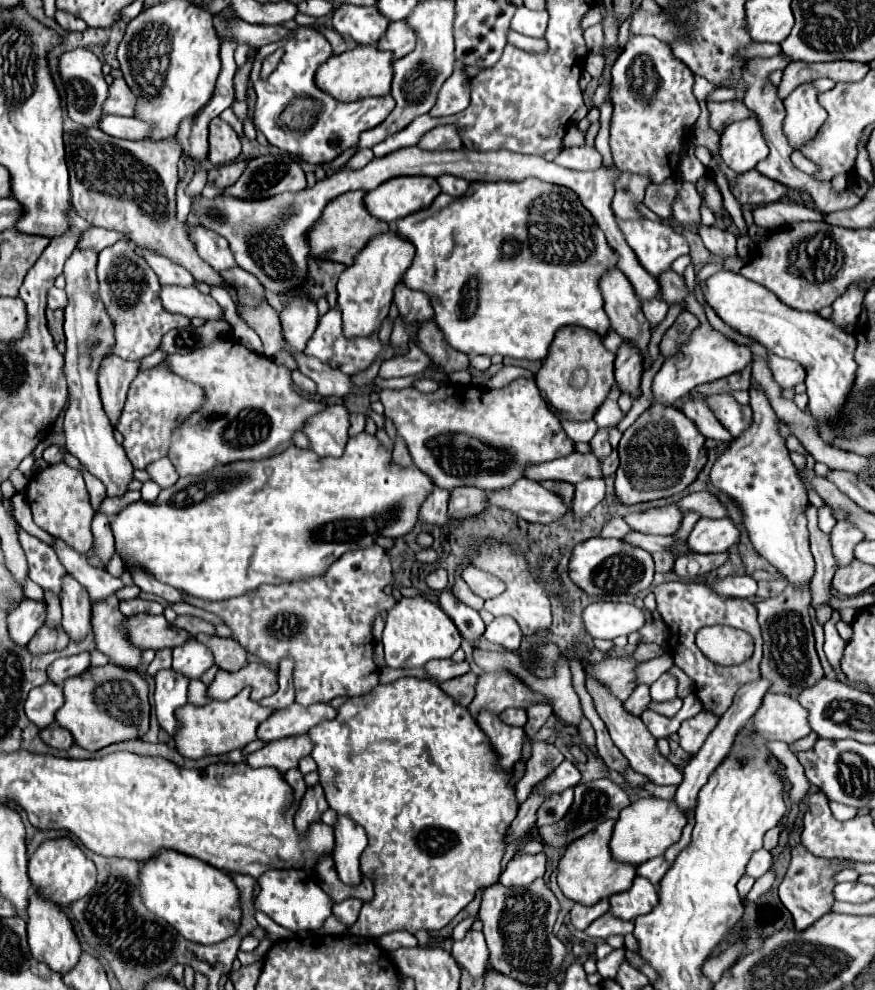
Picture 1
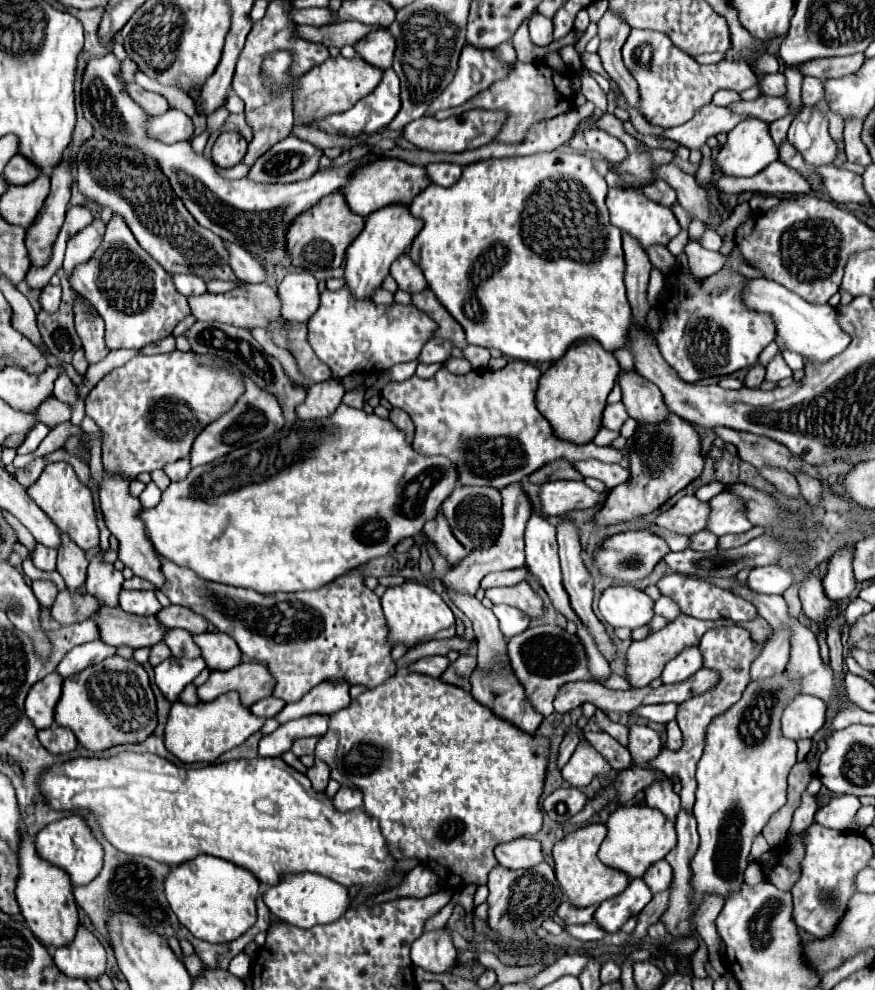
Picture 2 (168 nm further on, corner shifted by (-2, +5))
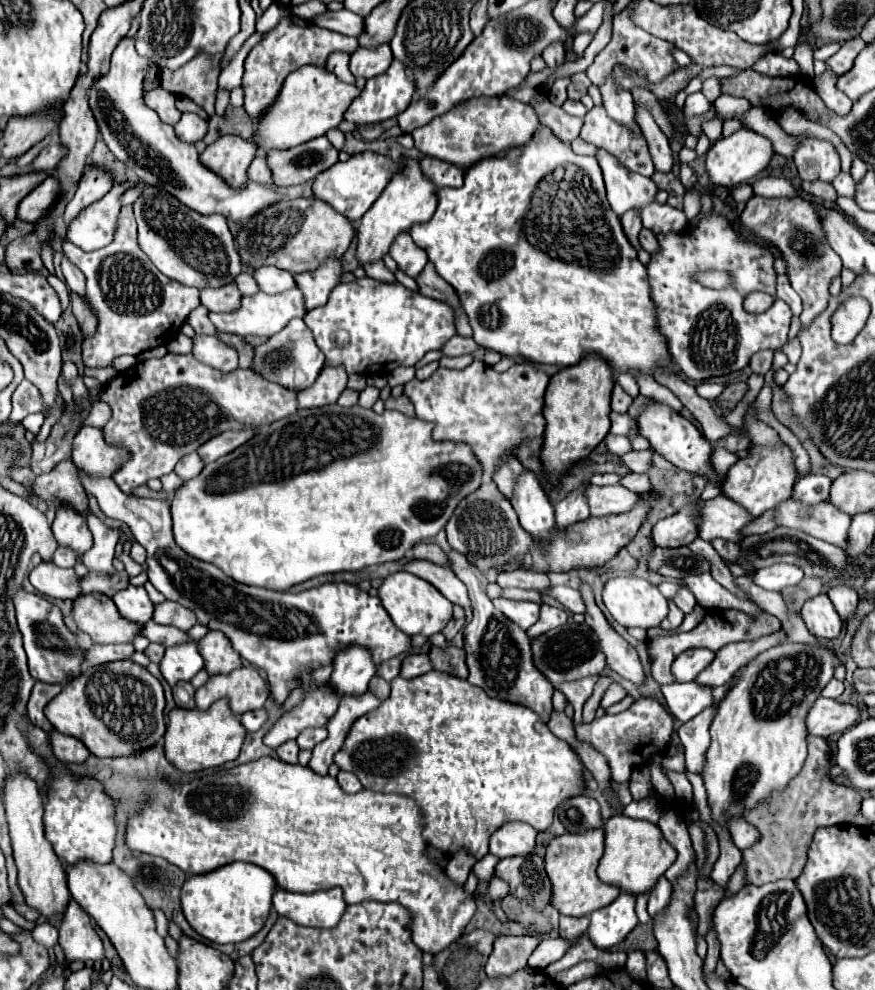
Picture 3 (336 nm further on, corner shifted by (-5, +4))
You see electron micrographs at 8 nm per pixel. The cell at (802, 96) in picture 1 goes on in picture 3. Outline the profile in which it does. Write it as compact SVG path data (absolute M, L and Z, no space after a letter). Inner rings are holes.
M798 136L800 146L796 148L794 162L802 180L832 182L840 174L840 156L834 146L824 140L810 140Z

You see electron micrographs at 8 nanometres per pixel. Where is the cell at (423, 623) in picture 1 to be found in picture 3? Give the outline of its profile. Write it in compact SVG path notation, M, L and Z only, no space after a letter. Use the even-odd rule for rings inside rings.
M394 572L384 578L382 586L378 588L378 598L392 618L392 622L406 634L434 634L442 632L446 622L452 618L452 602L444 598L430 582L408 574L408 572Z

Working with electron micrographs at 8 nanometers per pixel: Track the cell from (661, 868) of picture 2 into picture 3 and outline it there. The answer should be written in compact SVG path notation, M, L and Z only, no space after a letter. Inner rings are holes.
M662 876L658 880L658 884L650 890L650 900L648 900L650 918L662 914L666 910L666 906L670 904L670 898L672 898L672 884Z

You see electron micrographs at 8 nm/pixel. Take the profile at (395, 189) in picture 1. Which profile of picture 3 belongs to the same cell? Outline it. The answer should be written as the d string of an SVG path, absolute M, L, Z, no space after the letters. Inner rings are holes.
M376 152L354 154L350 160L336 162L332 168L324 170L322 174L318 174L318 178L314 178L314 184L312 184L314 198L332 206L338 214L346 216L350 222L356 222L366 214L372 202L376 202L376 198L382 194L382 190L390 182L390 176L398 172L398 168L400 166L396 162Z

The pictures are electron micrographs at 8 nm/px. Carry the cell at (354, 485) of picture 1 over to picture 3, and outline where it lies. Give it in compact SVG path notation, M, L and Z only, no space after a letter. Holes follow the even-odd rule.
M338 404L322 406L322 408L308 408L298 410L292 416L286 416L260 432L256 432L254 438L250 438L246 444L238 446L234 452L218 458L216 462L210 462L204 466L204 470L188 480L180 490L174 492L172 498L172 520L174 520L174 538L182 550L186 550L190 556L210 562L218 566L224 574L230 578L260 586L268 590L288 590L294 584L300 584L304 580L310 580L314 576L322 574L334 574L334 572L356 572L362 568L368 568L372 564L384 564L384 562L396 562L406 556L408 550L412 550L420 540L434 538L440 530L444 530L446 522L454 514L460 500L464 500L468 494L476 492L482 482L482 464L474 456L472 448L464 442L436 442L432 438L432 422L420 420L420 418L408 418L398 410L384 410L382 414L376 414L372 408L362 406L350 406L342 408Z

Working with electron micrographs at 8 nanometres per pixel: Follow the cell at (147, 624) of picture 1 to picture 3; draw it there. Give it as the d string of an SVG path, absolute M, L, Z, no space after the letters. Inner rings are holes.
M80 594L72 602L72 618L80 632L86 632L96 644L132 642L140 624L124 620L116 604L104 594Z

